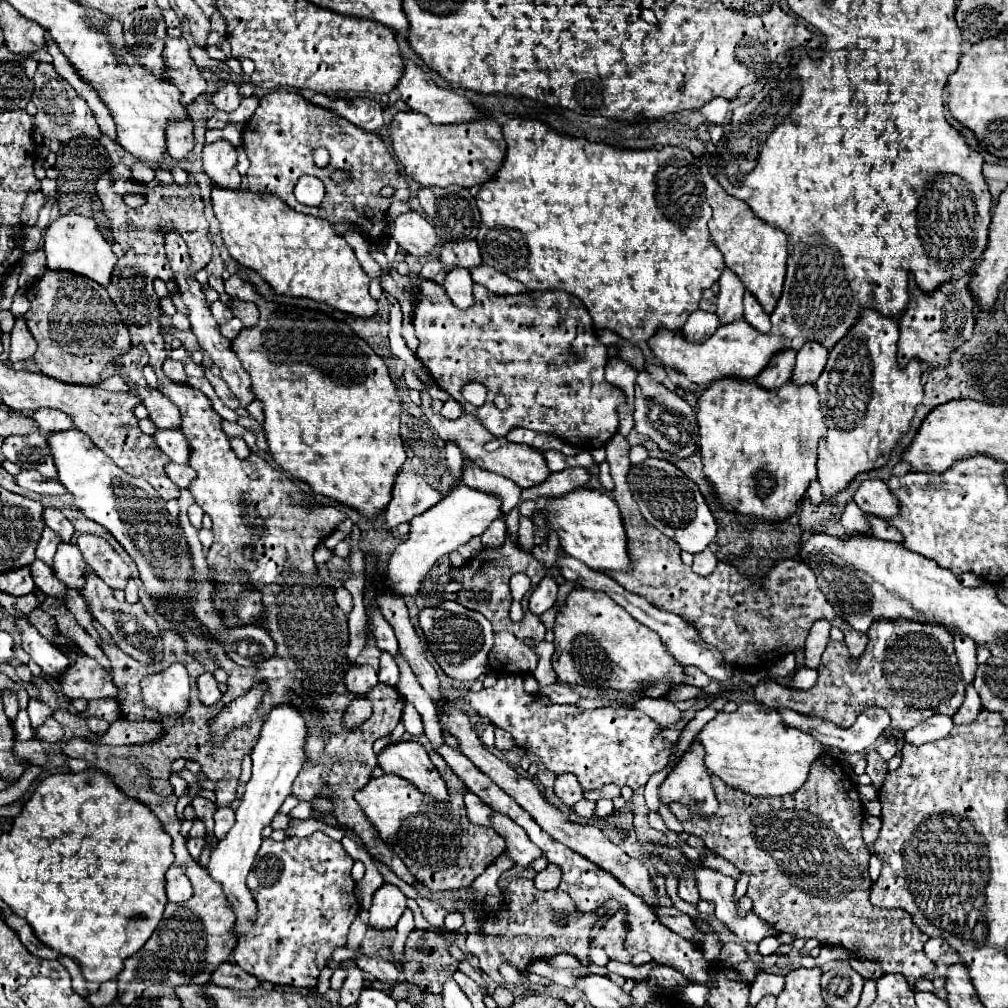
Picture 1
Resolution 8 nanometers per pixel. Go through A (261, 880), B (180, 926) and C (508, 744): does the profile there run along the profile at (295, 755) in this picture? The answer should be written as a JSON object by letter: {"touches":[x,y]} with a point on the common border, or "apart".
{"A":{"touches":[251,892]},"B":{"touches":[225,901]},"C":"apart"}

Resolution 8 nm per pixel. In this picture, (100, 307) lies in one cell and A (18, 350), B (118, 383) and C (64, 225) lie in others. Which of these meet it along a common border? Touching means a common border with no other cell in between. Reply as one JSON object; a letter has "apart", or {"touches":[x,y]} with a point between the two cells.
{"A":{"touches":[31,333]},"B":{"touches":[101,381]},"C":{"touches":[78,274]}}

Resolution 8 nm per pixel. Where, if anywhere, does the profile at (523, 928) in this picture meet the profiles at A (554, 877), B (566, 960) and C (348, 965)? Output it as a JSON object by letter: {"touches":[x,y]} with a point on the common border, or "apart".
{"A":{"touches":[542,890]},"B":{"touches":[568,954]},"C":"apart"}

